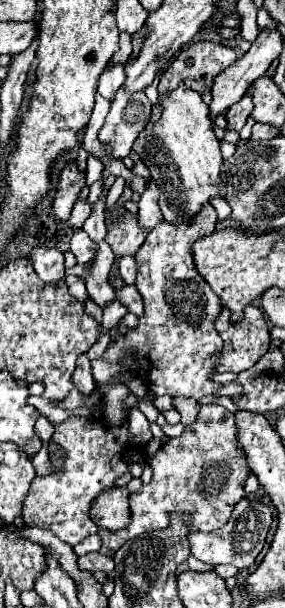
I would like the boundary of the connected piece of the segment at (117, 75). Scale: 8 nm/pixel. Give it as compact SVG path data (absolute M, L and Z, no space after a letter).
M115 64L115 66L107 68L107 70L103 70L103 74L99 78L99 88L97 90L99 90L101 96L105 96L107 100L111 100L115 96L115 92L121 88L123 80L125 80L123 66Z

